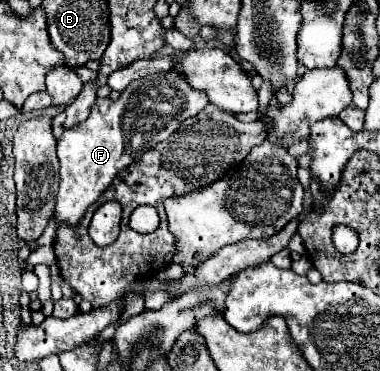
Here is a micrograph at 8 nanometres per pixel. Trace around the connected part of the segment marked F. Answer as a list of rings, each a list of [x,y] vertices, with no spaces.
[[[175,69],[133,81],[117,101],[97,99],[89,119],[67,129],[57,141],[57,157],[61,161],[61,183],[55,205],[57,221],[79,223],[87,207],[109,189],[119,171],[153,147],[151,141],[159,143],[167,139],[185,119],[201,113],[207,103],[207,93],[191,87]]]

